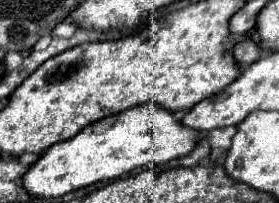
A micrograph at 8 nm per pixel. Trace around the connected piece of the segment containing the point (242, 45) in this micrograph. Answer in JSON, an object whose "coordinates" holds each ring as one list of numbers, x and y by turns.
{"coordinates":[[244,38,242,42,236,44,234,58,236,58,240,68,246,68,246,66,250,66,252,62,256,62,260,58,260,46,252,38]]}

